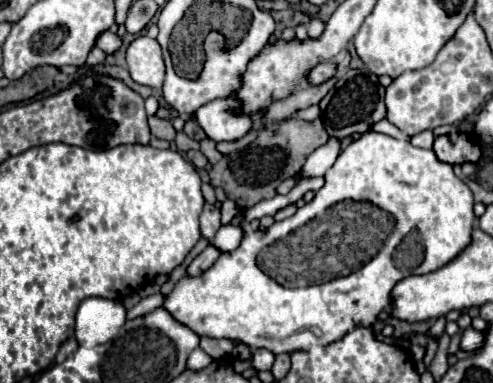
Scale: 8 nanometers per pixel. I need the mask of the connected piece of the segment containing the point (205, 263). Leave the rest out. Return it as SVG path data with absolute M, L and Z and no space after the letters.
M210 244L202 254L198 254L198 256L192 260L192 264L188 266L188 274L190 274L190 276L202 274L204 270L208 270L208 268L218 260L218 256L220 256L220 250Z

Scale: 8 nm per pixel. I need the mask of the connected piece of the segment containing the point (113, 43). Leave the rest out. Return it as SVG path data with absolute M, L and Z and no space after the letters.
M104 32L104 34L100 34L100 38L98 38L98 42L96 42L96 46L100 48L100 50L104 50L106 54L112 54L112 52L116 52L118 48L120 48L120 38L116 36L116 34L112 34L112 32Z

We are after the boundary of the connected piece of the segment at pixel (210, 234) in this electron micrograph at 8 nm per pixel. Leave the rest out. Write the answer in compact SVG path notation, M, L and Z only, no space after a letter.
M206 204L204 206L204 212L200 216L200 232L202 232L202 238L212 240L220 226L222 224L220 224L220 210L218 210L218 206Z

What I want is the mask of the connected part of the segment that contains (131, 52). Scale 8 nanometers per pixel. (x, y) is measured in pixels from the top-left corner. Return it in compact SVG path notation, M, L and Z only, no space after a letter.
M138 36L126 52L128 72L134 82L150 86L154 90L162 88L164 82L164 58L160 44L148 36Z

